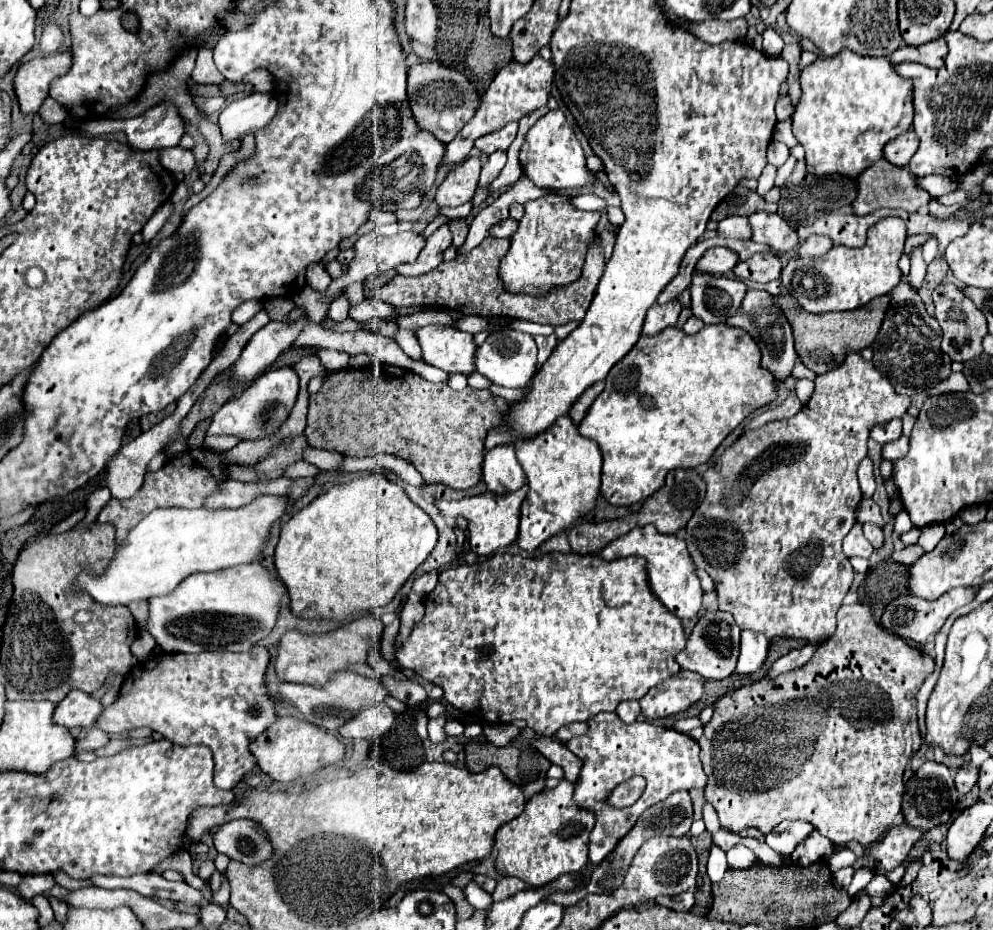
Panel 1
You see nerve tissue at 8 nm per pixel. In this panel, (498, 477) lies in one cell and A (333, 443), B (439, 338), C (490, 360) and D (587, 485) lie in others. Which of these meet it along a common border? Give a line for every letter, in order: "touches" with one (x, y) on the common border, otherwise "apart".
A: touches (481, 465)
B: apart
C: apart
D: touches (519, 463)

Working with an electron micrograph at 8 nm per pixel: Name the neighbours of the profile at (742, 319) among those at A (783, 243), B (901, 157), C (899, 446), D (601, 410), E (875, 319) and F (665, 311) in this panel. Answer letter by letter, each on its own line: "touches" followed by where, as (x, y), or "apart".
A: apart
B: apart
C: apart
D: touches (758, 348)
E: touches (790, 325)
F: apart

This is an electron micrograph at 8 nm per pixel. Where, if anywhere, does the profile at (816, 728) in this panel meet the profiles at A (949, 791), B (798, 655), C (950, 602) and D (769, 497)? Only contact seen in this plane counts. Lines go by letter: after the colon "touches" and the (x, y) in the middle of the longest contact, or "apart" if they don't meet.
A: touches (901, 802)
B: touches (795, 668)
C: touches (897, 634)
D: touches (835, 626)

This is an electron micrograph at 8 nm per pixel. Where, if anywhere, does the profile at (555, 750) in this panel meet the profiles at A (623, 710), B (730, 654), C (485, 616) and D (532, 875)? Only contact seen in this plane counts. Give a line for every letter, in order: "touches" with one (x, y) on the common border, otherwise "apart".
A: apart
B: apart
C: touches (546, 735)
D: touches (568, 780)

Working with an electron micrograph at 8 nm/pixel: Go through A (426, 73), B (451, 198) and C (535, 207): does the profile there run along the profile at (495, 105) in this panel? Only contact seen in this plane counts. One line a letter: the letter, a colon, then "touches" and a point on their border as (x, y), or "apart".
A: touches (467, 122)
B: touches (461, 162)
C: apart

